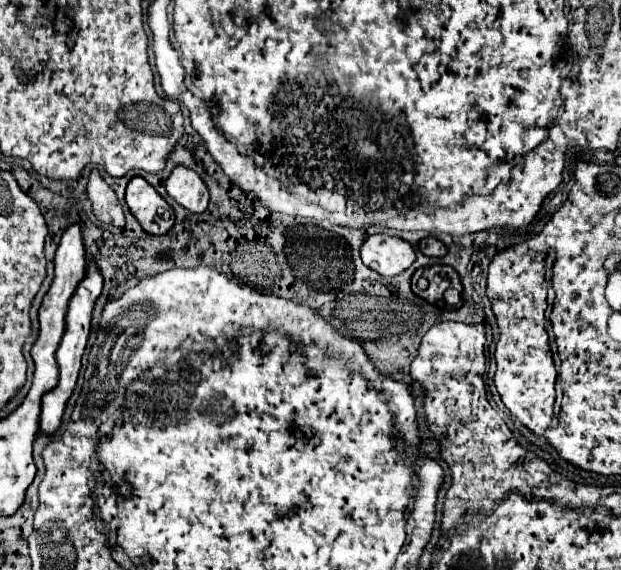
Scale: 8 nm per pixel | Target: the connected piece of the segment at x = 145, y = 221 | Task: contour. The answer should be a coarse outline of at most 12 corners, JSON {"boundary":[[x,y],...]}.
{"boundary":[[144,178],[130,180],[126,202],[148,234],[166,234],[174,210]]}

